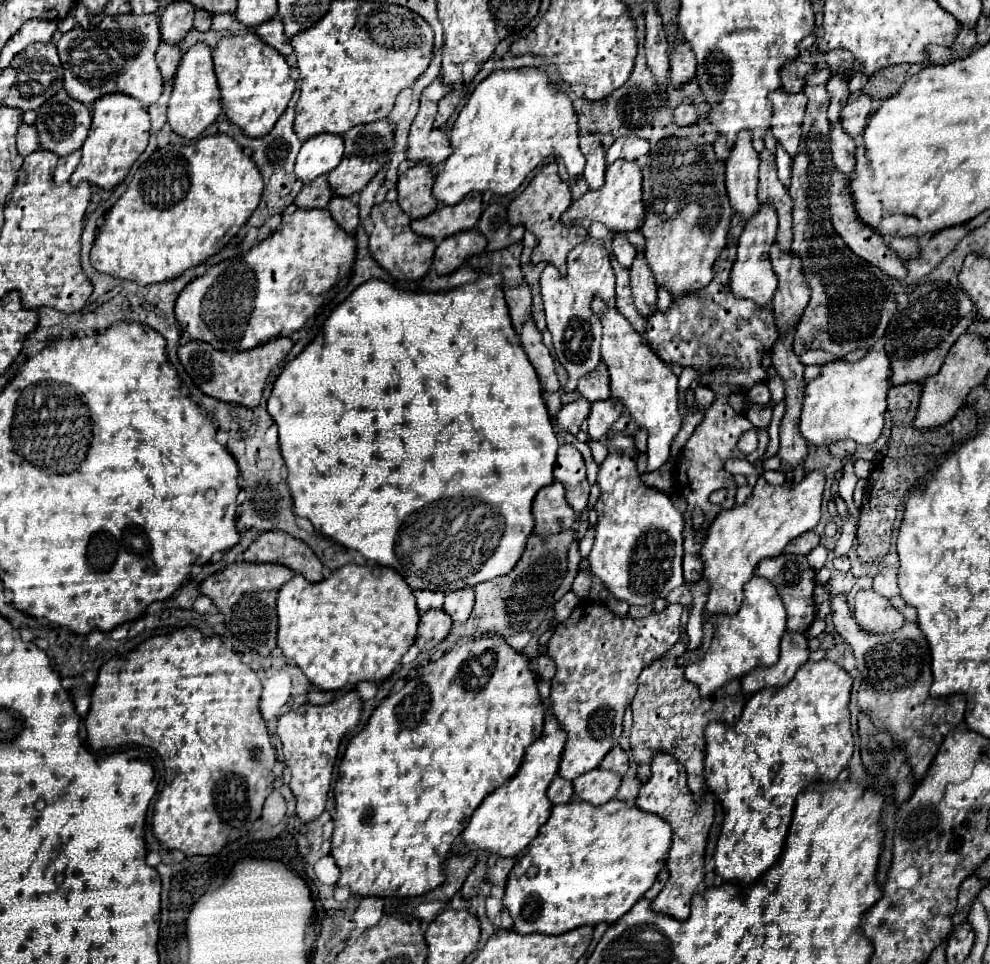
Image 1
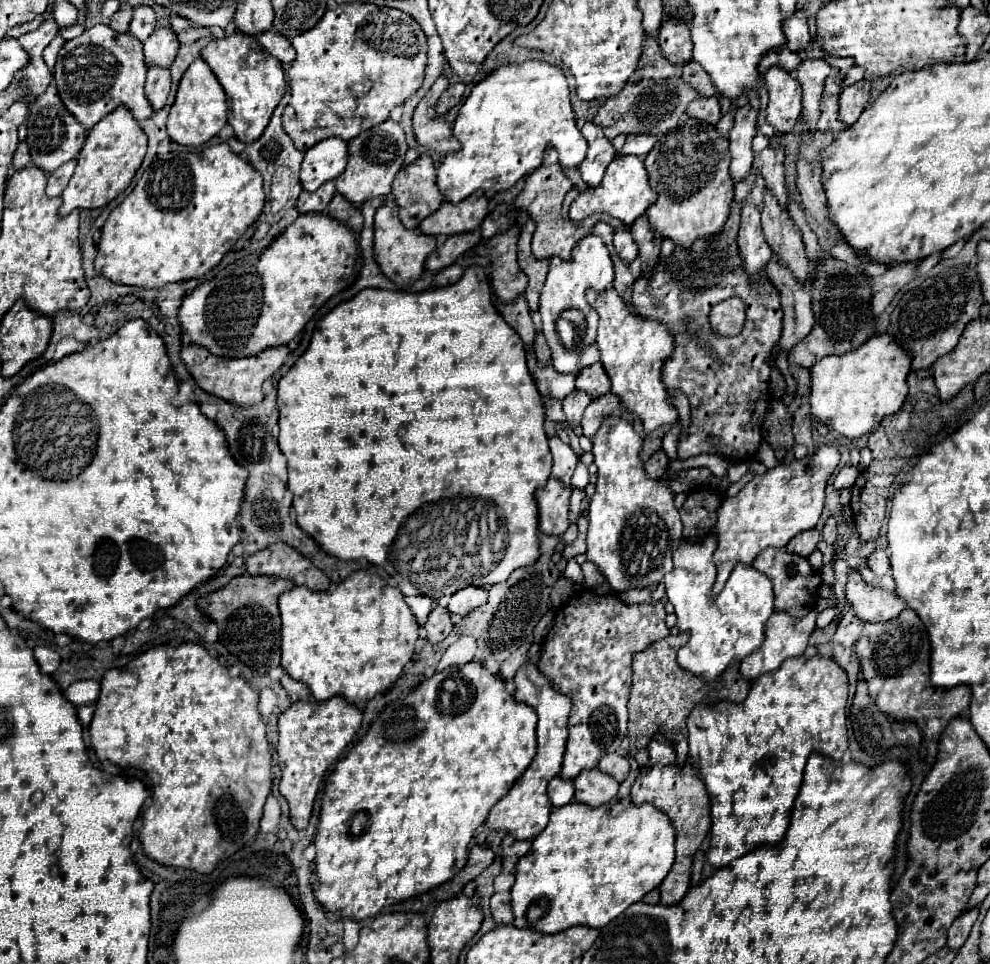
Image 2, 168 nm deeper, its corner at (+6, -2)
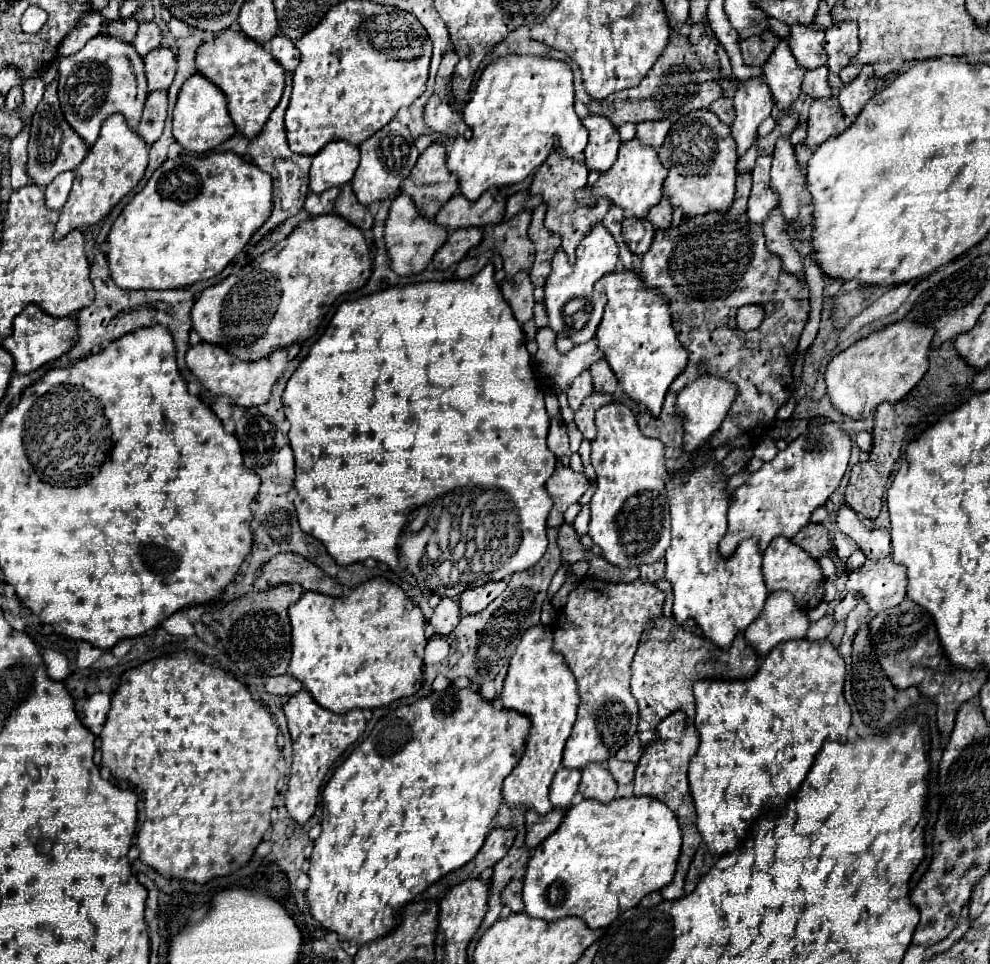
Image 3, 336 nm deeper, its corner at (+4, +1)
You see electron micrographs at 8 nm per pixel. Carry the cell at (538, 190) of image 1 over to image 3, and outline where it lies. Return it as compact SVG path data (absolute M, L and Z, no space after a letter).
M554 150L544 162L542 166L536 170L534 180L530 184L530 196L542 196L542 202L546 204L546 218L544 218L544 226L552 232L562 236L562 250L568 254L570 262L574 260L574 250L580 244L580 240L604 218L606 212L598 212L598 206L592 206L590 210L594 210L594 214L582 214L586 208L578 206L574 200L576 190L580 190L586 184L588 178L588 168L582 162L576 162L568 156L564 156L560 150Z

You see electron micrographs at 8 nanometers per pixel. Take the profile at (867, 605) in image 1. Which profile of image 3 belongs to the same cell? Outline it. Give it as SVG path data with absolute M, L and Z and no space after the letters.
M886 558L884 562L866 560L866 564L852 572L846 590L862 594L872 614L880 614L906 598L906 570Z

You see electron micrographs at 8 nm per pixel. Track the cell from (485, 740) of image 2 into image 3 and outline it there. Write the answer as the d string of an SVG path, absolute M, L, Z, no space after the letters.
M454 682L444 692L432 692L426 698L416 700L414 704L404 704L390 712L388 716L380 718L370 732L370 736L360 742L352 754L334 770L332 778L326 782L322 792L322 834L318 840L314 840L314 850L310 856L310 886L306 890L310 900L310 912L320 922L324 930L332 930L340 936L340 940L350 940L360 944L366 944L370 940L382 938L390 930L396 928L396 914L400 908L412 900L412 896L424 892L428 886L432 886L436 880L446 876L452 870L462 868L466 862L470 862L478 850L484 844L484 838L488 834L488 824L498 812L498 806L502 804L502 782L512 772L512 768L520 762L524 750L526 750L526 738L530 734L530 720L524 714L518 714L516 710L508 708L496 708L494 700L484 700L480 692L472 686L468 688L456 688Z

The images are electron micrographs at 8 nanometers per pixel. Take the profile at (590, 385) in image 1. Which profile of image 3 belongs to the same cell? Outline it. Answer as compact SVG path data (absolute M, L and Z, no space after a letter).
M598 360L596 364L592 364L590 374L592 374L592 380L594 380L594 390L596 392L614 394L616 386L618 386L618 380L616 380L616 376L614 376L614 372L608 366L606 360Z

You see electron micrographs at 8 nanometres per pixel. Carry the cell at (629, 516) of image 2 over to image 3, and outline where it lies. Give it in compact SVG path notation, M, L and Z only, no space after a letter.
M608 404L596 412L598 436L592 440L592 466L598 476L598 488L590 500L592 520L590 520L590 536L596 546L602 548L602 556L618 566L620 570L628 570L630 566L654 564L664 558L666 548L670 546L670 510L666 496L666 482L672 476L664 468L664 444L656 438L646 438L636 424L636 416L624 404Z

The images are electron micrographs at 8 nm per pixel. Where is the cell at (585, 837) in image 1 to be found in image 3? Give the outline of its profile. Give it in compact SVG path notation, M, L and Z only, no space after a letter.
M616 798L610 804L582 800L570 806L558 830L534 848L522 880L524 912L546 922L578 916L590 928L606 928L646 894L662 890L672 880L680 842L676 814L656 798Z

